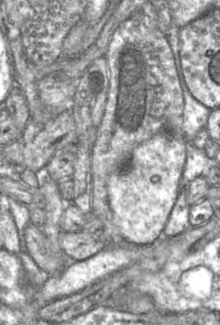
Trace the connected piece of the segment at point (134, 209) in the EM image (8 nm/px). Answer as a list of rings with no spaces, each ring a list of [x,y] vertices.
[[[159,132],[132,151],[124,168],[107,180],[113,222],[125,244],[148,245],[159,239],[179,194],[186,161],[186,140],[169,132]]]

